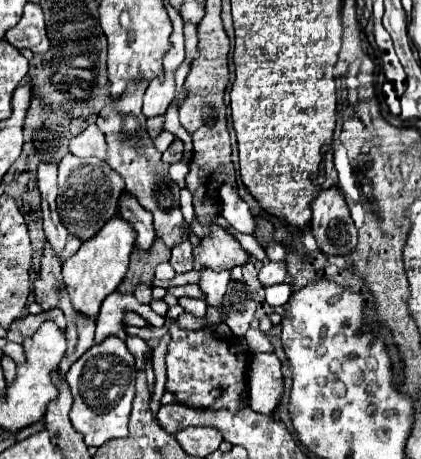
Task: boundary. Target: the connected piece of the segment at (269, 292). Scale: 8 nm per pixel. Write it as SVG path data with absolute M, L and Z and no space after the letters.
M272 284L266 288L266 302L270 306L282 306L290 300L292 288L288 284Z

